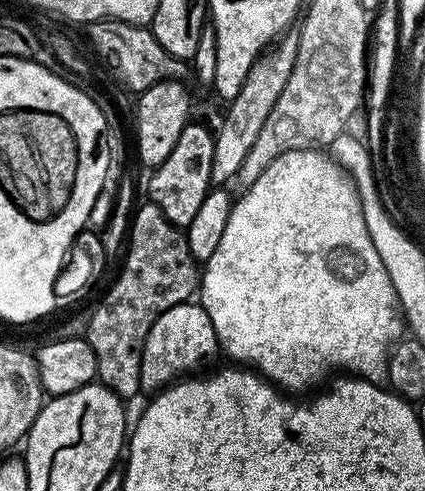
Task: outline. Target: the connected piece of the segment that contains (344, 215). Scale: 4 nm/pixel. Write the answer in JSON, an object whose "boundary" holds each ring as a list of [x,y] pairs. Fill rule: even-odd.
{"boundary":[[[321,149],[293,150],[284,152],[284,156],[272,160],[272,164],[268,164],[268,168],[260,172],[260,180],[253,182],[241,193],[242,199],[239,197],[235,201],[232,212],[228,216],[224,236],[220,236],[220,245],[205,262],[200,274],[200,304],[208,312],[208,320],[212,320],[212,328],[216,328],[221,353],[223,355],[226,353],[230,357],[227,359],[235,363],[253,368],[263,378],[286,392],[298,392],[294,390],[306,390],[309,386],[316,385],[329,370],[349,372],[359,378],[367,378],[369,382],[381,383],[387,377],[386,369],[390,363],[392,343],[396,336],[403,333],[401,330],[404,330],[404,319],[398,297],[392,288],[392,280],[388,280],[388,271],[380,261],[380,252],[376,252],[376,247],[372,244],[372,236],[368,236],[368,224],[364,224],[360,196],[349,174],[329,153]]]}

